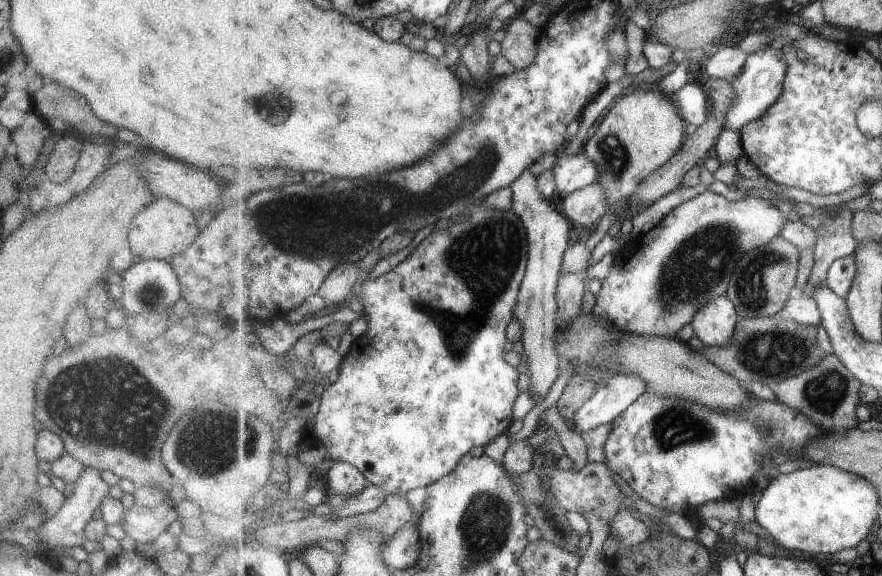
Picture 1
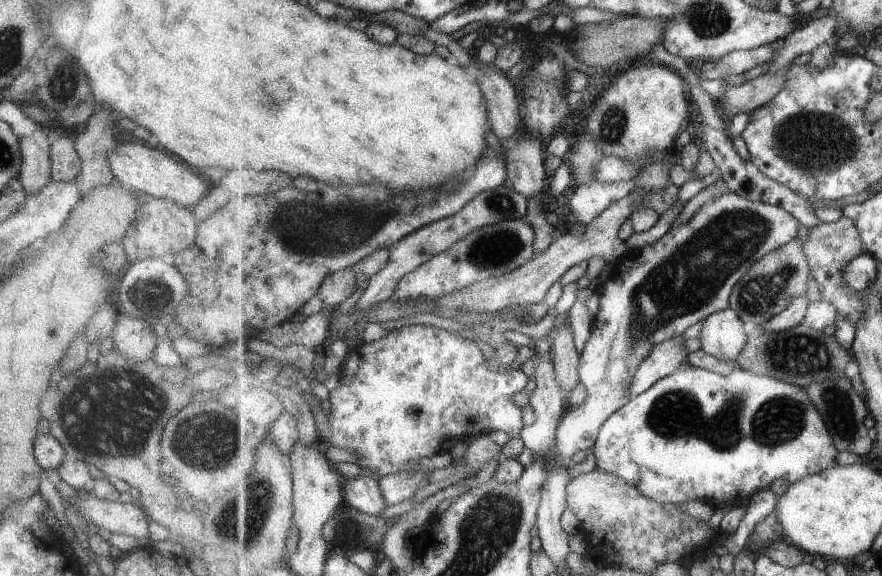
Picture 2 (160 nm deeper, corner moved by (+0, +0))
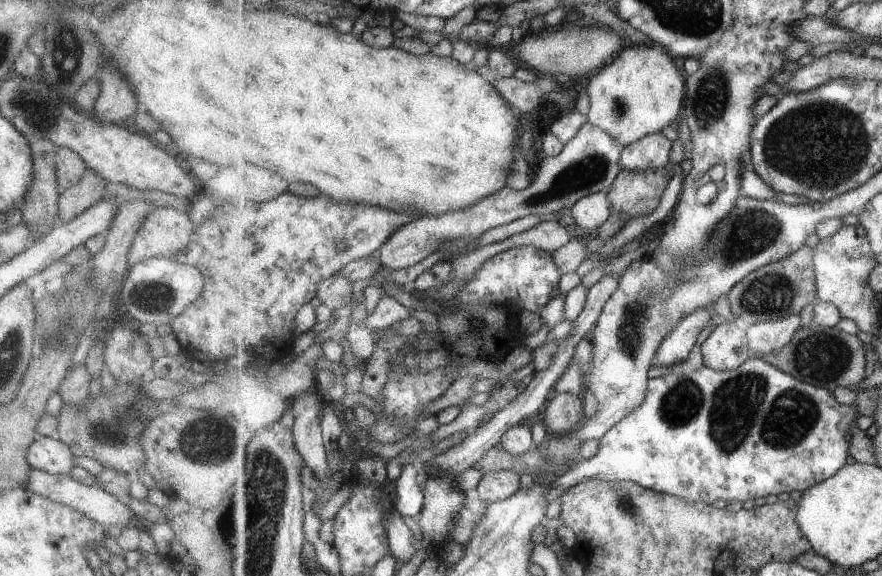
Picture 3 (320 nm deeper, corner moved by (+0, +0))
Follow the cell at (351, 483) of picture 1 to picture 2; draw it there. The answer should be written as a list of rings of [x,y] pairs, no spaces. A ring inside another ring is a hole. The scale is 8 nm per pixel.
[[[355,476],[353,479],[343,477],[343,482],[345,507],[380,518],[381,512],[388,504],[379,480]]]

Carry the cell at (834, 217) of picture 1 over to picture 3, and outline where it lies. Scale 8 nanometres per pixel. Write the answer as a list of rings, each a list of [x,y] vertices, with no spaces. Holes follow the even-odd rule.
[[[799,315],[746,326],[751,355],[755,357],[772,355],[783,346],[787,346],[800,328]]]

